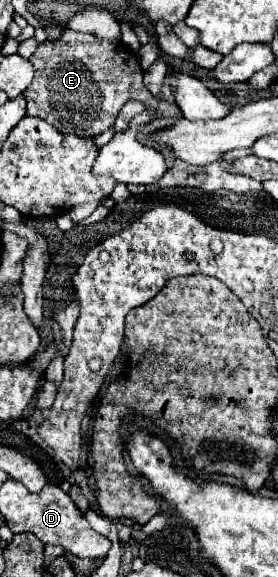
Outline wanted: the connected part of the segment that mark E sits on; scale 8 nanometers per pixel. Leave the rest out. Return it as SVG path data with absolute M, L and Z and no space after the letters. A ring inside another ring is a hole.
M66 27L58 41L40 43L34 55L30 57L30 61L36 73L34 73L34 81L24 91L24 97L28 101L26 115L46 119L52 127L56 127L62 133L76 133L82 137L90 137L90 135L94 137L94 135L104 133L106 129L114 125L122 105L128 99L144 101L146 107L158 107L158 103L154 101L154 95L150 95L146 85L142 83L144 71L138 65L136 53L128 51L120 41L106 41L92 33L80 33L80 31L72 31Z

